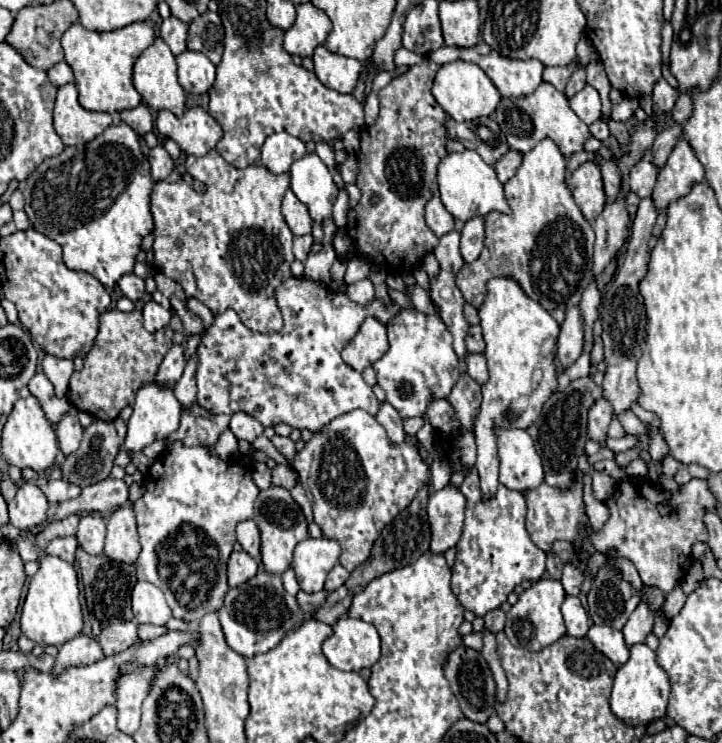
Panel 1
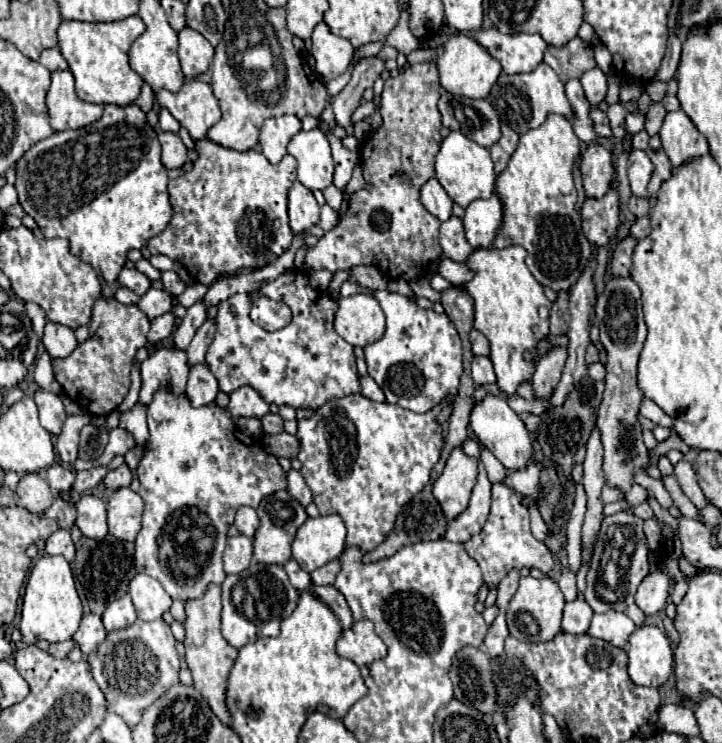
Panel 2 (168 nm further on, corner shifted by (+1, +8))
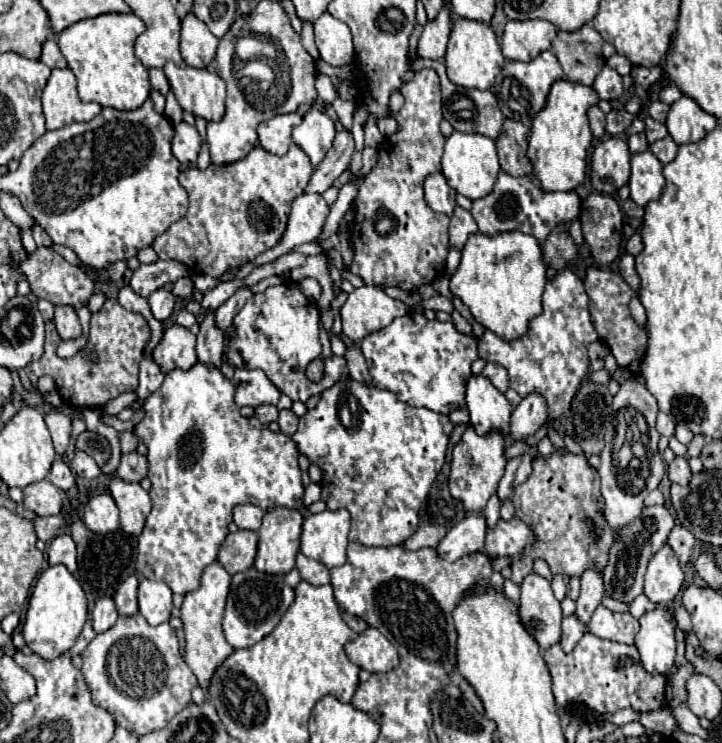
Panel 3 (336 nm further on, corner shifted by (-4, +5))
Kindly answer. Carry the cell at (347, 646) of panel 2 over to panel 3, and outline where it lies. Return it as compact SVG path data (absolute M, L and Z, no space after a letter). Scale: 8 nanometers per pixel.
M367 628L353 642L345 646L345 652L353 664L367 672L389 672L399 666L397 648L377 630Z

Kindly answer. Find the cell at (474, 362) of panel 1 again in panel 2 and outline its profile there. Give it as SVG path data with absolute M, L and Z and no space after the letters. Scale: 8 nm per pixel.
M474 357L472 359L472 379L476 385L494 383L496 375L492 369L492 361L488 357Z

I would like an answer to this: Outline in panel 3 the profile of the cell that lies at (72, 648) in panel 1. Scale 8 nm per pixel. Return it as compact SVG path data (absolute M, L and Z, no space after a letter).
M113 598L97 600L97 604L95 604L93 612L91 612L91 618L93 618L93 628L95 628L97 634L109 630L117 622L117 618L119 618Z

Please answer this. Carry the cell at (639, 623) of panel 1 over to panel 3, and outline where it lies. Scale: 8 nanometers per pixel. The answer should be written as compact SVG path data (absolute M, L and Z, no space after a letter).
M665 544L653 558L649 560L645 572L645 596L653 604L671 602L683 584L683 570L679 566L679 558L669 544Z

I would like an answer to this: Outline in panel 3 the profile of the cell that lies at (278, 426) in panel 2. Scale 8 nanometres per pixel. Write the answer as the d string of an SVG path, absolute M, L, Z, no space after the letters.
M265 404L265 406L257 406L255 408L255 416L263 422L263 424L269 424L269 422L275 422L277 420L277 406L271 406L271 404Z

